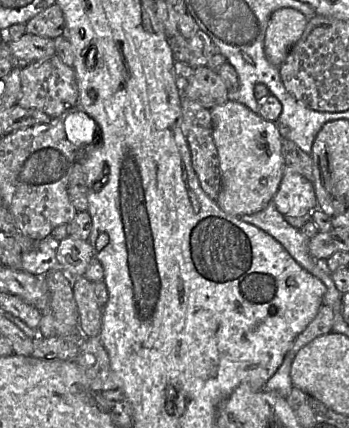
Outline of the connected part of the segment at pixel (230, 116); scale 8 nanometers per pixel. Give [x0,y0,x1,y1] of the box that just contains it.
[210,100,285,216]

